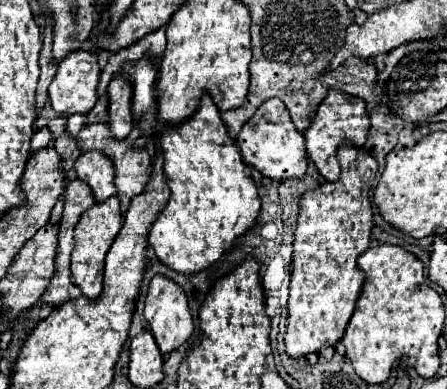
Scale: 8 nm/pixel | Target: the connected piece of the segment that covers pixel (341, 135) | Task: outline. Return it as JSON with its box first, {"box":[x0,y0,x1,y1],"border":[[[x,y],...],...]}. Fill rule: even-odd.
{"box":[305,90,371,182],"border":[[[329,90],[327,98],[321,102],[321,106],[315,112],[315,116],[311,120],[311,126],[305,130],[307,154],[315,162],[319,174],[327,182],[335,182],[341,176],[341,166],[337,162],[337,150],[339,150],[339,146],[349,140],[351,144],[355,144],[357,148],[361,148],[367,142],[369,128],[371,128],[369,114],[367,114],[365,102],[361,98],[355,98],[355,96],[339,92],[339,90]]]}

